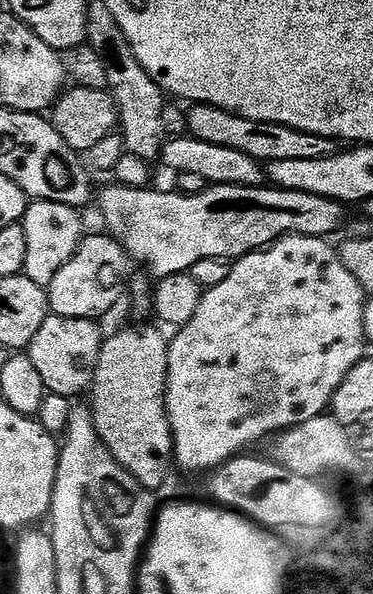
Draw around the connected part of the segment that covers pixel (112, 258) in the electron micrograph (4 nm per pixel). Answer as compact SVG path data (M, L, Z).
M88 234L70 261L59 270L57 277L53 277L49 298L54 314L70 319L98 320L99 315L113 310L118 305L122 295L124 298L125 288L129 283L127 252L123 250L122 243L111 238L110 234L102 234Z

